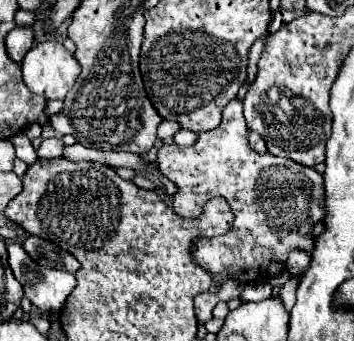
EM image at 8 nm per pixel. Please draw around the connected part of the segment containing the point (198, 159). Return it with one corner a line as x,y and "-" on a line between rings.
233,100
223,110
221,126
211,132
199,134
199,142
193,146
177,146
163,144
157,154
159,170
165,178
169,178
177,186
177,194
173,196
173,210
183,218
197,218
203,212
203,206
209,198
223,196
233,208
235,220
227,234
201,238
193,250
193,258
199,266
203,266
217,284
223,284
229,278
241,282
263,282
267,278
267,266
273,260
287,260
287,254
295,248
311,252
315,238
311,236
311,228
315,222
321,222
325,216
323,208
323,176
313,168
301,166
289,158
273,156
273,154
257,154
247,144
247,130
243,118
241,100

